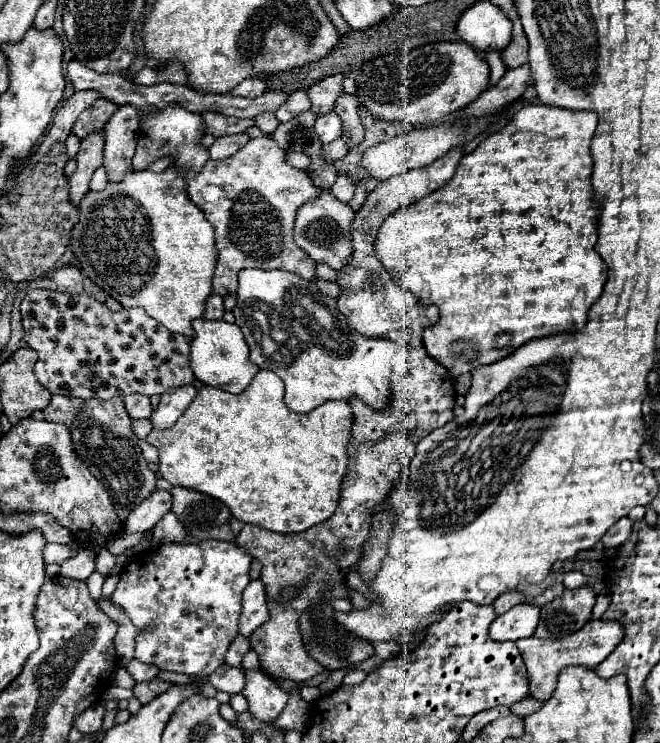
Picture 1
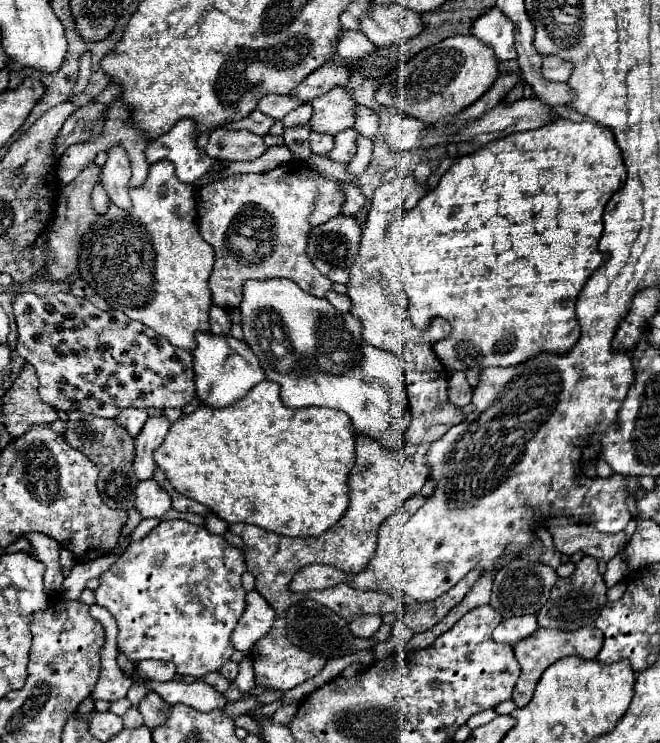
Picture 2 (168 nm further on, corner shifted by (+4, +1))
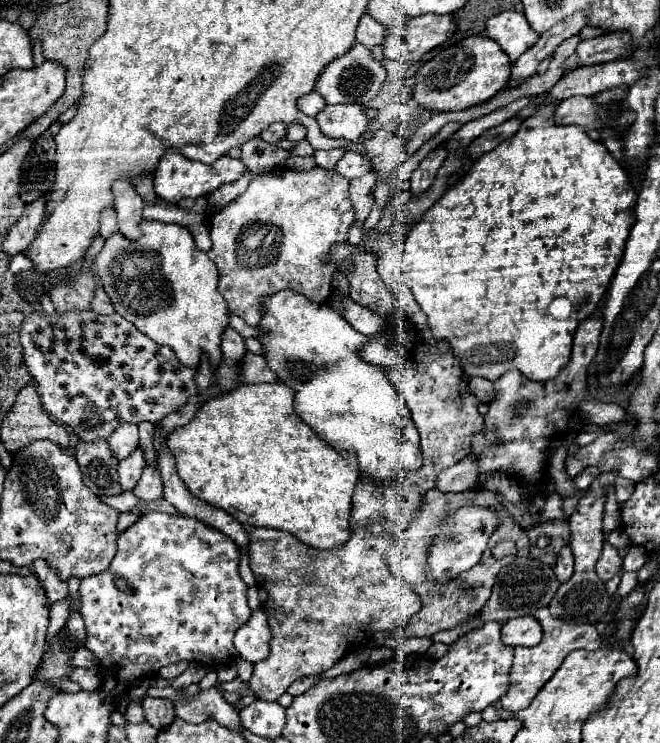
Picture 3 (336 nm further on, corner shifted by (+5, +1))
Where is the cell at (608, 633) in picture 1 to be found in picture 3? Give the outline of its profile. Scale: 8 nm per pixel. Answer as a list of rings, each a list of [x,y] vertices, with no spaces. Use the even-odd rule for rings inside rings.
[[[547,606],[543,610],[537,610],[533,616],[543,626],[543,640],[539,646],[531,646],[531,648],[515,646],[513,648],[515,656],[513,656],[511,676],[509,676],[509,688],[507,688],[507,694],[499,700],[501,706],[509,712],[523,710],[537,696],[537,692],[543,688],[543,684],[547,684],[547,680],[551,680],[551,676],[557,672],[557,668],[563,664],[563,660],[569,652],[573,652],[573,650],[597,650],[601,646],[601,636],[593,624],[563,622],[561,618],[555,618],[553,614],[549,614]]]

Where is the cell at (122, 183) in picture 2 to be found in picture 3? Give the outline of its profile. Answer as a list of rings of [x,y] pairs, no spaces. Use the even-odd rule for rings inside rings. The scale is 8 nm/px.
[[[115,182],[113,184],[113,194],[115,194],[115,204],[117,204],[117,222],[119,230],[123,232],[125,238],[139,240],[141,230],[139,222],[143,220],[143,200],[137,194],[135,186],[131,182]]]

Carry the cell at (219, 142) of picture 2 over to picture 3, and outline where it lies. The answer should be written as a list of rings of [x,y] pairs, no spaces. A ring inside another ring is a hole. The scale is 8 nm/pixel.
[[[251,138],[241,146],[241,162],[253,174],[267,174],[267,170],[279,170],[289,156],[289,150],[271,146],[261,138]]]

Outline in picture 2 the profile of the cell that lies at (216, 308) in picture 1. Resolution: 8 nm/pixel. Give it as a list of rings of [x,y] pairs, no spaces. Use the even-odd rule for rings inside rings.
[[[218,306],[210,308],[210,332],[212,334],[228,334],[230,332],[230,318],[224,308],[218,308]]]

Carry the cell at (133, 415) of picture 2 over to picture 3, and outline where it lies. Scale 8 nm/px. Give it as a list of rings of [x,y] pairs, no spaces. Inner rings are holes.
[[[121,424],[109,438],[107,444],[111,448],[111,452],[115,454],[117,460],[123,460],[127,456],[133,454],[133,450],[139,444],[139,434],[137,434],[137,426],[135,424]]]

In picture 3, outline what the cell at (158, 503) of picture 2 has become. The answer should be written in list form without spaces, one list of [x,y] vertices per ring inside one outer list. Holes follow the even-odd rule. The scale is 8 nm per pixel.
[[[145,466],[137,486],[133,488],[133,494],[139,500],[157,500],[157,498],[161,498],[163,496],[163,480],[161,480],[159,470],[151,468],[151,466]]]

